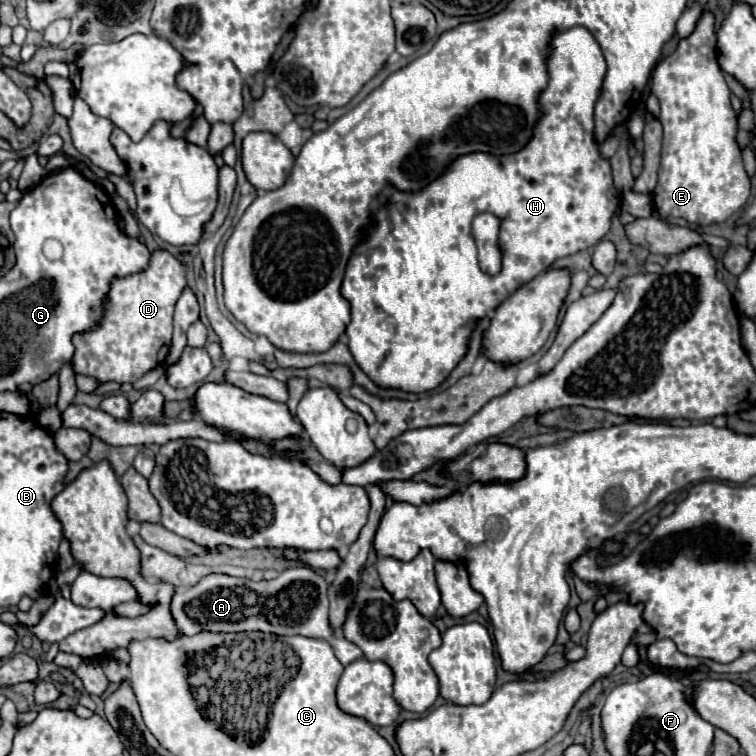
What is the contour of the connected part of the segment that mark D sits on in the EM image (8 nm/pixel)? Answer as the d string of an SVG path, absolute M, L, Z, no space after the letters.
M155 250L151 254L149 268L137 276L113 280L103 324L85 334L73 338L75 374L93 376L99 382L135 382L151 368L159 366L169 352L173 332L173 310L179 300L185 282L185 266L167 250Z

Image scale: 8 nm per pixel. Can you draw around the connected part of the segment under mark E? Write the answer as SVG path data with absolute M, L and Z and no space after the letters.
M703 14L697 22L695 32L681 40L677 50L661 60L651 78L651 92L659 98L661 104L661 124L663 124L663 152L657 186L653 190L653 206L659 216L685 218L691 224L719 224L725 222L731 214L741 210L751 194L751 180L743 168L743 156L735 142L737 118L729 102L729 88L721 76L715 54L715 28L713 16Z

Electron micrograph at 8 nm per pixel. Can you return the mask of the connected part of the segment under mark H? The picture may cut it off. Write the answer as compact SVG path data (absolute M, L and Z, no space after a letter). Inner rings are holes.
M581 26L559 32L553 38L551 48L553 48L553 52L547 60L549 86L541 94L541 120L537 122L535 138L517 156L499 156L497 160L493 160L493 156L481 156L481 154L461 156L461 160L455 160L453 168L449 168L449 172L445 172L445 176L441 176L441 180L435 180L433 184L429 184L429 188L425 188L425 192L415 192L415 194L393 192L389 206L381 208L375 214L375 224L373 224L373 228L369 228L365 242L361 242L353 250L349 264L347 264L345 278L343 278L343 286L341 286L341 294L351 302L351 322L347 326L347 344L349 344L349 350L355 358L355 362L363 368L363 372L377 386L399 388L399 390L415 392L415 394L417 392L429 392L429 390L437 388L449 376L449 372L459 364L459 360L465 356L467 340L469 340L471 330L475 328L477 320L481 320L491 310L495 310L521 284L525 284L531 278L535 278L537 274L545 272L557 258L575 254L575 252L585 250L589 246L595 246L609 232L611 218L613 218L613 214L619 206L619 198L617 198L617 190L613 186L611 166L609 166L607 160L603 160L599 156L599 144L593 140L593 104L597 102L599 88L603 84L603 76L605 76L605 68L607 68L605 58L601 54L597 40L591 36L591 32L587 28L581 28ZM479 212L493 212L495 216L505 216L505 228L501 228L501 250L505 252L505 264L503 264L503 270L497 276L485 276L485 272L479 270L477 248L473 244L473 238L469 236L469 224L471 224L473 216L477 216Z

